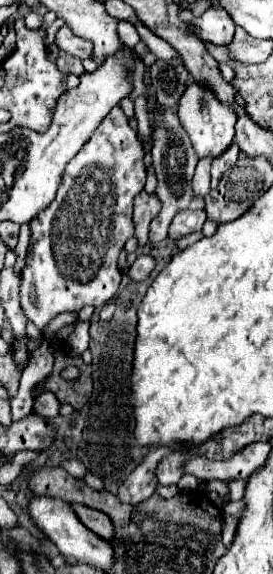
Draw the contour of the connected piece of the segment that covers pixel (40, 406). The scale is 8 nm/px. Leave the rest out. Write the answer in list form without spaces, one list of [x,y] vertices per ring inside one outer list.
[[[43,391],[35,397],[35,405],[33,405],[33,413],[43,415],[43,417],[57,417],[61,409],[61,401],[57,399],[55,393],[51,391]]]

